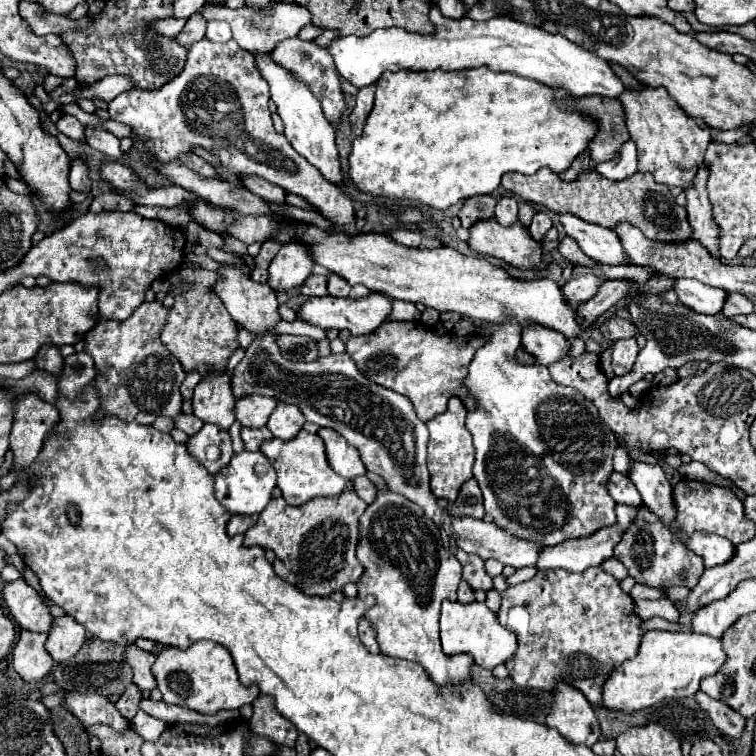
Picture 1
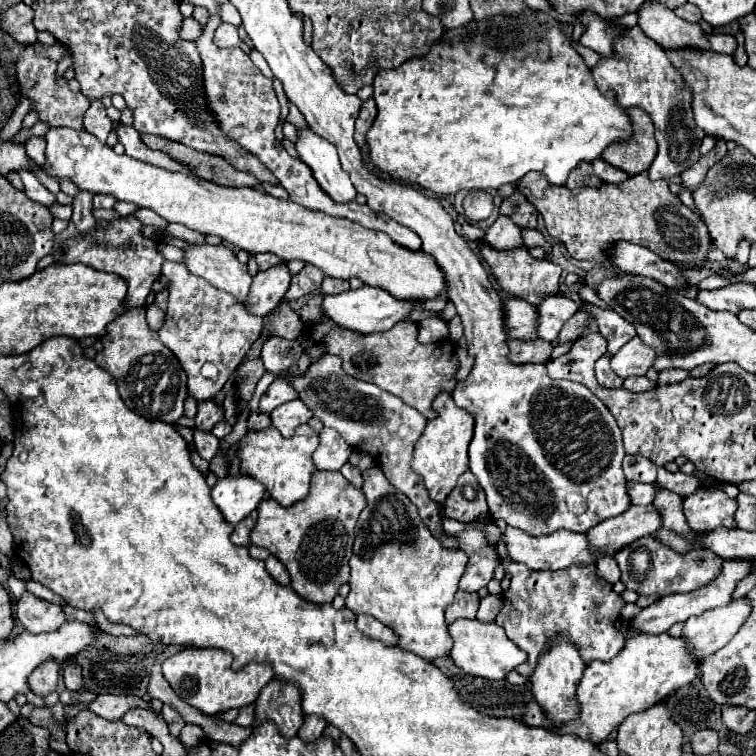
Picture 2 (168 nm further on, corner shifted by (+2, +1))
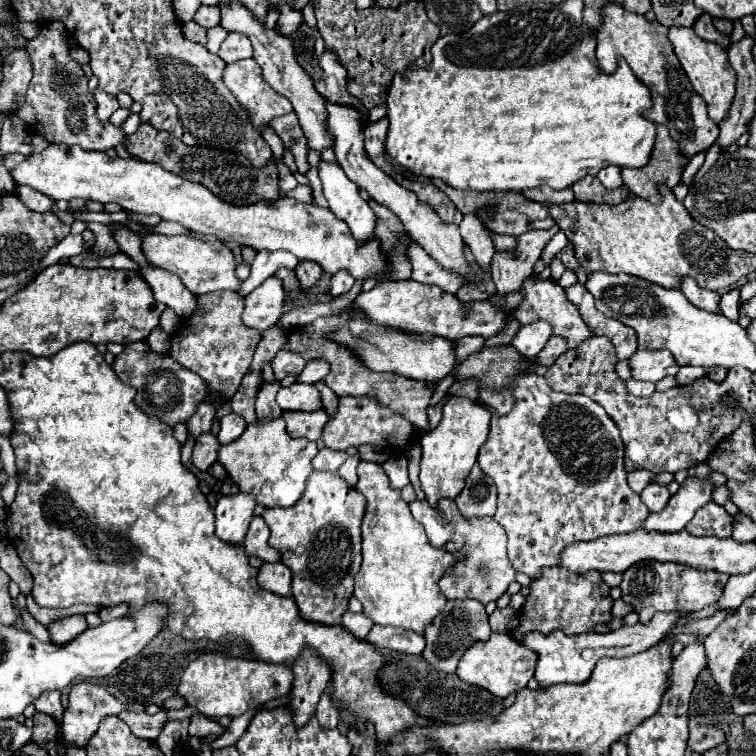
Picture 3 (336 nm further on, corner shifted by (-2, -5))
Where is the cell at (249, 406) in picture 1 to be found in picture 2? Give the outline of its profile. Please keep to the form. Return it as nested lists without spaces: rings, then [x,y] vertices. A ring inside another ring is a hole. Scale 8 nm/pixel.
[[[276,379],[276,381],[268,387],[268,391],[262,395],[262,399],[260,399],[260,409],[262,409],[264,413],[272,413],[278,405],[282,405],[282,403],[286,403],[286,401],[292,401],[292,399],[296,399],[296,397],[298,397],[296,389],[294,389],[292,385],[288,385],[286,379]]]

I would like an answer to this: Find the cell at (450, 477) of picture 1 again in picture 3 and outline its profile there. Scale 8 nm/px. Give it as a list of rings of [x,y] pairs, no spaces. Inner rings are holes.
[[[450,397],[442,407],[442,421],[430,433],[420,437],[422,461],[420,461],[420,485],[426,493],[426,501],[436,507],[440,499],[454,499],[464,489],[464,479],[476,463],[476,455],[484,439],[488,437],[490,415],[484,407],[464,397]]]

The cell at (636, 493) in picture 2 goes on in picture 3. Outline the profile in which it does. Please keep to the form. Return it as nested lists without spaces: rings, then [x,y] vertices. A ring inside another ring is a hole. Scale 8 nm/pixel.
[[[650,483],[648,487],[644,487],[644,491],[640,493],[642,503],[648,507],[648,511],[662,511],[670,499],[670,493],[664,485],[658,483]]]

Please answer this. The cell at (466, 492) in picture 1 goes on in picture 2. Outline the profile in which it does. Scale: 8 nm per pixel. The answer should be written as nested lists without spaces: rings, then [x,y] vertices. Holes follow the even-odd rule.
[[[466,471],[462,477],[458,477],[458,485],[446,499],[446,517],[468,523],[482,513],[488,513],[484,489],[472,471]]]

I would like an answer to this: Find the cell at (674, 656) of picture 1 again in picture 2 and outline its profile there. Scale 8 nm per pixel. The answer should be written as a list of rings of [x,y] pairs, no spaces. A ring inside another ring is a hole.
[[[668,633],[660,635],[634,635],[626,641],[624,649],[616,653],[610,661],[592,661],[584,669],[584,677],[576,691],[576,703],[580,707],[580,715],[574,721],[554,723],[540,709],[536,699],[532,699],[522,715],[522,721],[528,727],[546,727],[558,735],[572,733],[594,745],[600,745],[608,739],[608,735],[620,727],[620,723],[638,711],[644,711],[664,697],[672,695],[680,687],[688,685],[696,679],[696,665],[686,651],[686,643],[682,637],[672,637]]]

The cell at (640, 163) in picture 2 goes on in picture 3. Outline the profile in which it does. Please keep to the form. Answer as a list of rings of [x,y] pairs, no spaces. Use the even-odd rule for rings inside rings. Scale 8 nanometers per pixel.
[[[658,125],[656,143],[654,143],[650,161],[640,169],[622,167],[622,179],[624,179],[624,185],[636,197],[642,197],[648,201],[660,201],[656,185],[666,183],[670,189],[678,185],[684,165],[686,163],[680,163],[680,155],[676,155],[676,141],[670,139],[668,129],[664,125]],[[670,175],[672,175],[672,181],[668,181]]]

